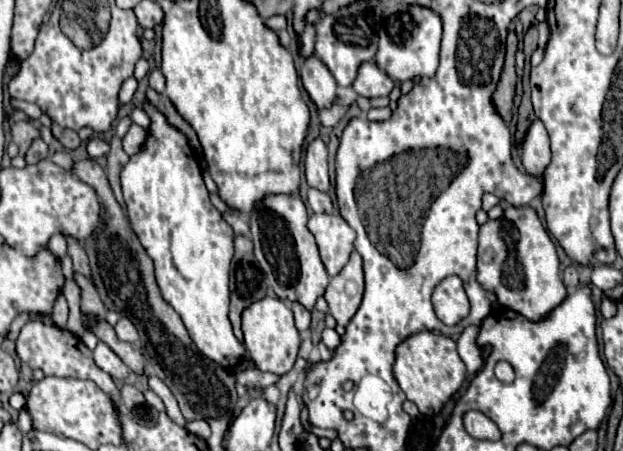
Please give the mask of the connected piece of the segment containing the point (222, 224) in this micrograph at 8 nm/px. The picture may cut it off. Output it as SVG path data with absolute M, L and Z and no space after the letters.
M144 103L144 109L152 119L148 139L122 169L126 213L142 247L154 261L162 297L182 317L198 351L226 371L234 371L246 357L246 349L234 337L228 316L234 231L210 203L208 189L186 137L178 129L168 127L160 111L152 111L148 103Z

